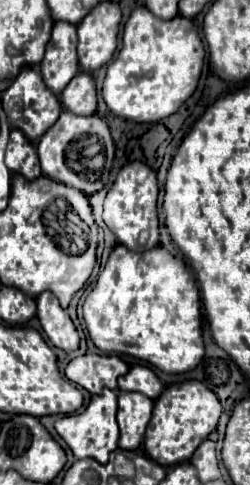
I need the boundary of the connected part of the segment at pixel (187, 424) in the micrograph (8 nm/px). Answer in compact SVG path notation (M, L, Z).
M184 380L166 386L164 392L154 400L152 418L144 434L146 454L154 458L154 462L158 462L160 466L172 466L190 460L200 442L216 430L220 412L222 406L218 396L200 380Z

